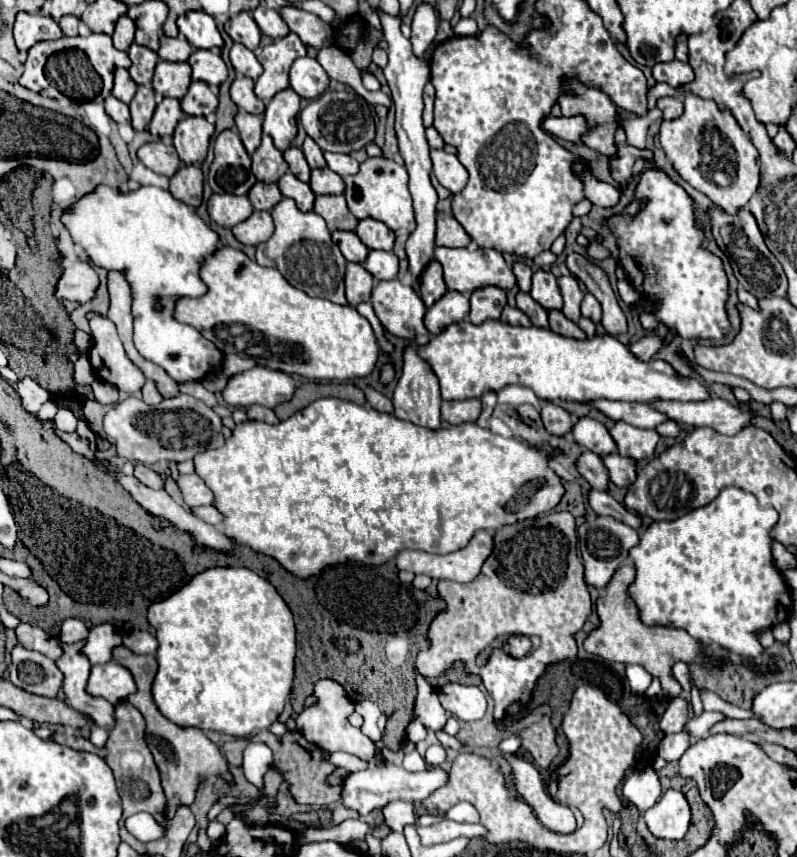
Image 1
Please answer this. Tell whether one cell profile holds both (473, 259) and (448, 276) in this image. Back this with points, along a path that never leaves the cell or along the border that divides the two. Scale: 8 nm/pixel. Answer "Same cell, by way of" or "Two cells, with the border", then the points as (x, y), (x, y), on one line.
Same cell, by way of (463, 263)

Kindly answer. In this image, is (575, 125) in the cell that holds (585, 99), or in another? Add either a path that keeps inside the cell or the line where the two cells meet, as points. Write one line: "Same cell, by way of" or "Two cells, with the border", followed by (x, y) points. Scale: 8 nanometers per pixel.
Two cells, with the border (563, 115), (575, 116), (575, 114), (583, 114), (587, 118), (587, 122), (591, 126), (591, 132), (581, 138), (583, 144)

